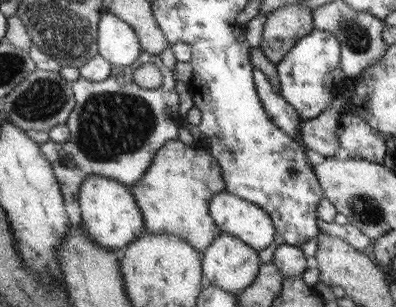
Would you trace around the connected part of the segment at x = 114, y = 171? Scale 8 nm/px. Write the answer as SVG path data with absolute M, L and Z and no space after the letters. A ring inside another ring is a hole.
M113 66L108 79L94 82L80 76L71 82L75 95L75 108L70 112L66 125L71 133L71 138L61 144L46 141L40 144L45 158L50 160L53 171L56 173L56 182L60 184L60 192L64 198L64 206L72 224L81 222L80 197L81 185L91 175L101 175L108 179L116 179L122 185L131 187L144 177L146 170L156 157L156 153L168 142L168 139L178 140L178 93L174 88L176 79L172 71L164 69L163 84L158 89L144 89L134 83L132 72L134 67Z

